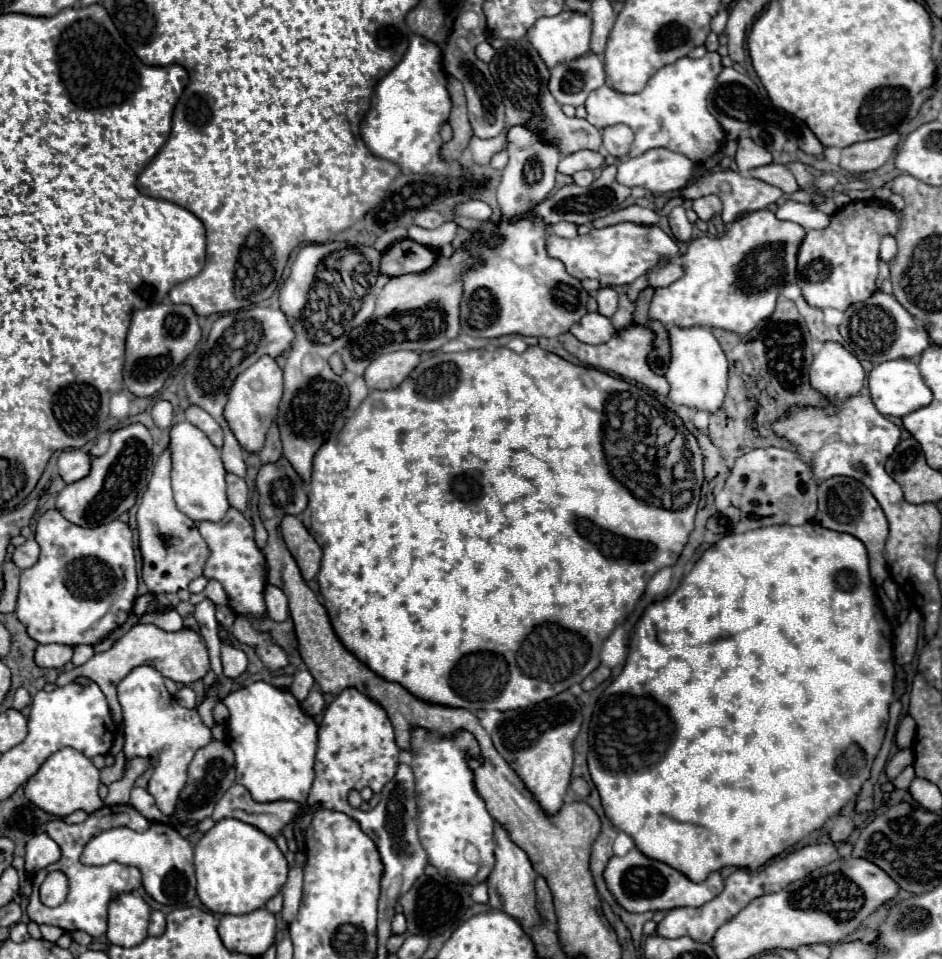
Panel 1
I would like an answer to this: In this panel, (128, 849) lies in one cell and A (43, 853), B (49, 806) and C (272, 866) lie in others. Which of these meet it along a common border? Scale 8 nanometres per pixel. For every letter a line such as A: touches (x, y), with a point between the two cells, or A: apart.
A: apart
B: apart
C: touches (192, 859)

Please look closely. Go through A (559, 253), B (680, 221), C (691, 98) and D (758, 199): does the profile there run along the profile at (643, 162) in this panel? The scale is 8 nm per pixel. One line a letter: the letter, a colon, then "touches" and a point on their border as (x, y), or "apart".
A: apart
B: apart
C: touches (670, 150)
D: touches (674, 190)

